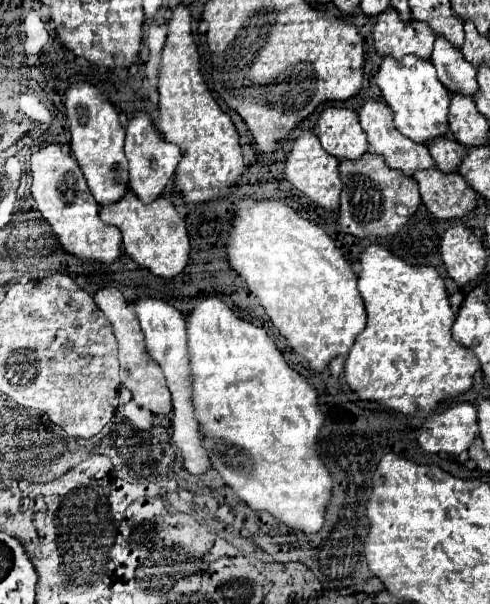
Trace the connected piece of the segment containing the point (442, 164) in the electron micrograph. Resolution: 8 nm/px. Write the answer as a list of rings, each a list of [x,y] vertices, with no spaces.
[[[450,135],[434,137],[428,143],[428,151],[430,151],[432,159],[436,161],[436,167],[444,173],[456,171],[458,159],[462,159],[462,155],[466,155],[466,147],[462,143],[458,143],[456,139],[452,139]]]

